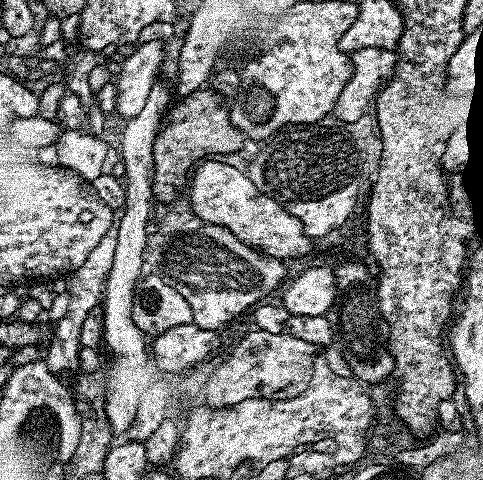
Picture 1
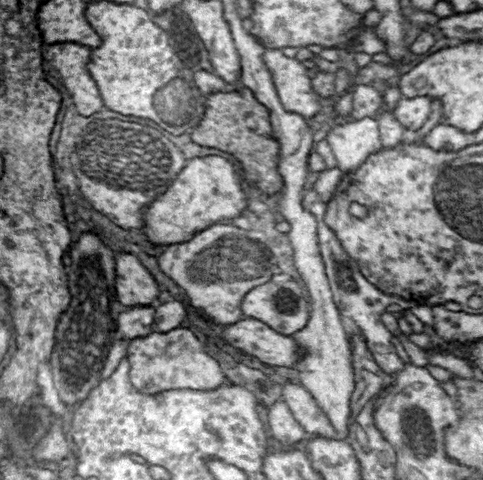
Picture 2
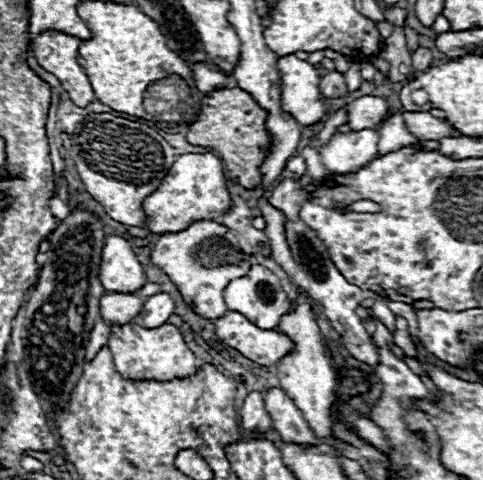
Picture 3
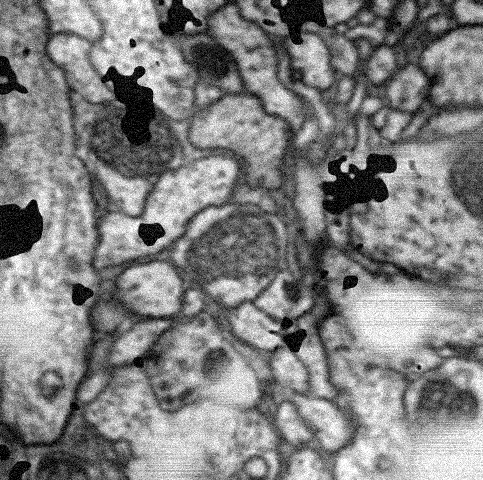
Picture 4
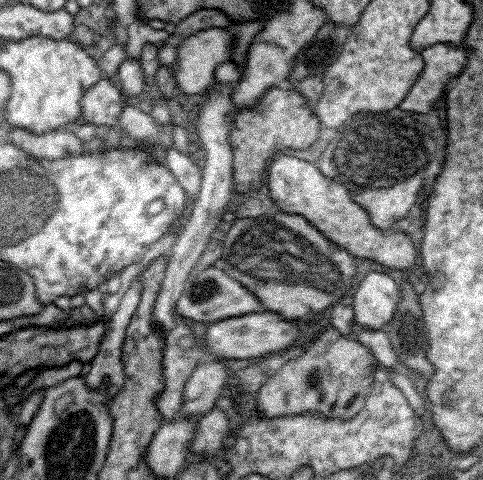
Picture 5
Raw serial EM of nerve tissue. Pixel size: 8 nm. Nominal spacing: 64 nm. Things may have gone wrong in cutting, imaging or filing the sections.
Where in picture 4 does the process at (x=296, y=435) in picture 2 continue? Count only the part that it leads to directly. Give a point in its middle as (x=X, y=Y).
(x=292, y=430)

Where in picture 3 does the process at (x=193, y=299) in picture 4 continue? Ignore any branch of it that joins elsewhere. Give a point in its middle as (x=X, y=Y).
(x=156, y=309)

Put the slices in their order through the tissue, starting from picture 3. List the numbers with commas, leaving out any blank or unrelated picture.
3, 2, 1, 5, 4

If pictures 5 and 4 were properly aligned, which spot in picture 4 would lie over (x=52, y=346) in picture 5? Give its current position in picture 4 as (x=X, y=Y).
(x=479, y=329)

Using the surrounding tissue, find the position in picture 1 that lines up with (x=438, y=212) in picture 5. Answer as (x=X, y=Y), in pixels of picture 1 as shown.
(x=376, y=211)

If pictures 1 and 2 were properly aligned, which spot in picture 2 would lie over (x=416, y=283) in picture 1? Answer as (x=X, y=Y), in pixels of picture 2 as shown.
(x=34, y=279)

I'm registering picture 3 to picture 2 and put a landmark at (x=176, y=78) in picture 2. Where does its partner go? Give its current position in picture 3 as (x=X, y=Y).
(x=169, y=77)

